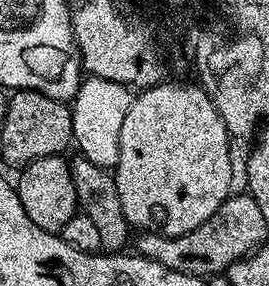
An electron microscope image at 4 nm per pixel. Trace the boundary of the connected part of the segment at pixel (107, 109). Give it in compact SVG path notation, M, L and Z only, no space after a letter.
M86 77L77 94L71 99L73 112L73 142L79 154L92 164L106 168L116 167L119 160L119 132L123 132L123 120L131 108L134 91L113 80Z

